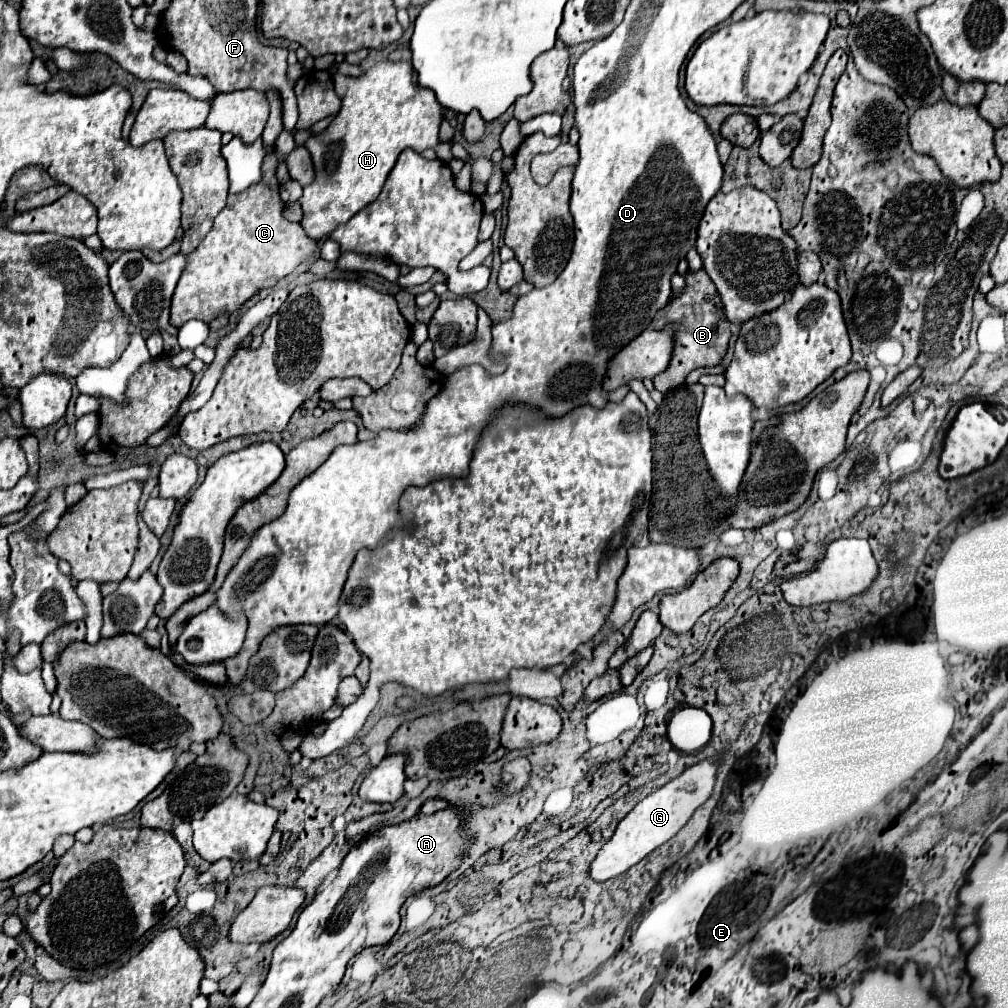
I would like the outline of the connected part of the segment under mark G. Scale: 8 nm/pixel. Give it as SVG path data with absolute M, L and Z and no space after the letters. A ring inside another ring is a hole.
M713 755L709 759L703 759L689 769L685 769L679 777L671 779L667 785L655 789L651 795L647 795L643 801L639 801L633 811L625 815L625 819L619 821L613 837L601 847L597 857L593 859L589 867L589 877L593 881L609 881L625 871L629 871L633 865L637 865L641 859L645 859L651 851L661 847L665 841L669 841L673 835L679 833L679 829L693 817L697 807L709 799L715 787L717 767L719 767L719 755Z

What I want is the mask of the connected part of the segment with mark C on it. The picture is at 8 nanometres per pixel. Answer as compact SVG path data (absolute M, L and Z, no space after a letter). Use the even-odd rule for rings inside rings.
M269 155L263 167L263 181L255 183L253 187L227 197L225 209L215 217L213 229L207 233L207 237L199 243L199 247L187 255L187 267L181 273L181 279L175 287L173 299L171 299L171 325L181 327L183 323L191 319L199 319L205 323L211 323L221 311L237 311L243 303L247 303L253 295L257 295L261 289L275 287L277 281L287 277L295 267L299 267L305 261L313 261L319 253L319 245L315 239L311 239L305 229L299 223L289 223L283 219L283 201L279 197L279 181L275 177L275 155Z

